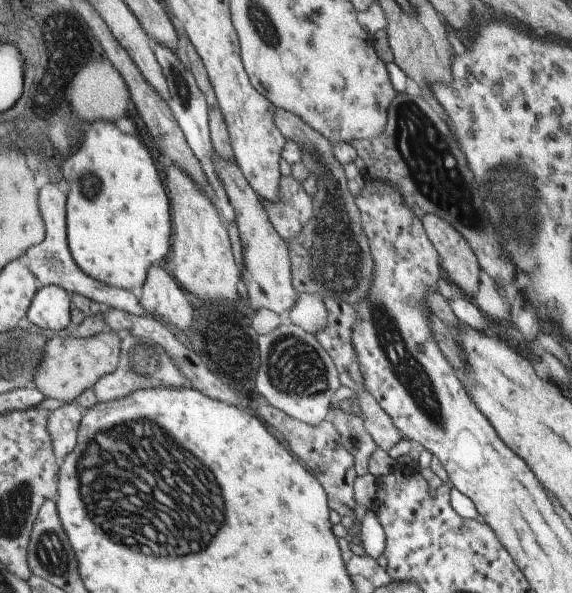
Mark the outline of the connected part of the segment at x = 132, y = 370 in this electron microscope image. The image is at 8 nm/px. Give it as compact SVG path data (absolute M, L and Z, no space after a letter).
M127 335L120 340L119 361L115 369L111 373L98 378L96 384L92 386L92 392L94 392L97 402L107 403L126 397L138 389L155 388L156 386L180 388L183 384L182 374L178 372L174 363L168 361L166 354L158 344Z

